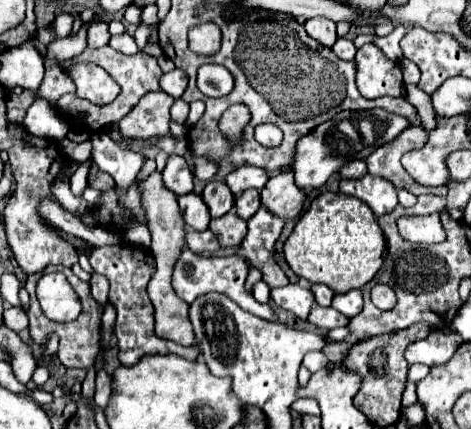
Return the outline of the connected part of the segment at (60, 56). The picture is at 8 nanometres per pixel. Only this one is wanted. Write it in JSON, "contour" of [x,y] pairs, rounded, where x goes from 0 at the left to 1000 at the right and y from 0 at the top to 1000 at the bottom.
{"contour":[[[202,37],[191,51],[174,58],[168,75],[151,86],[121,91],[100,105],[100,131],[106,138],[132,147],[172,126],[185,110],[185,68],[193,54],[217,49],[210,37]]]}

